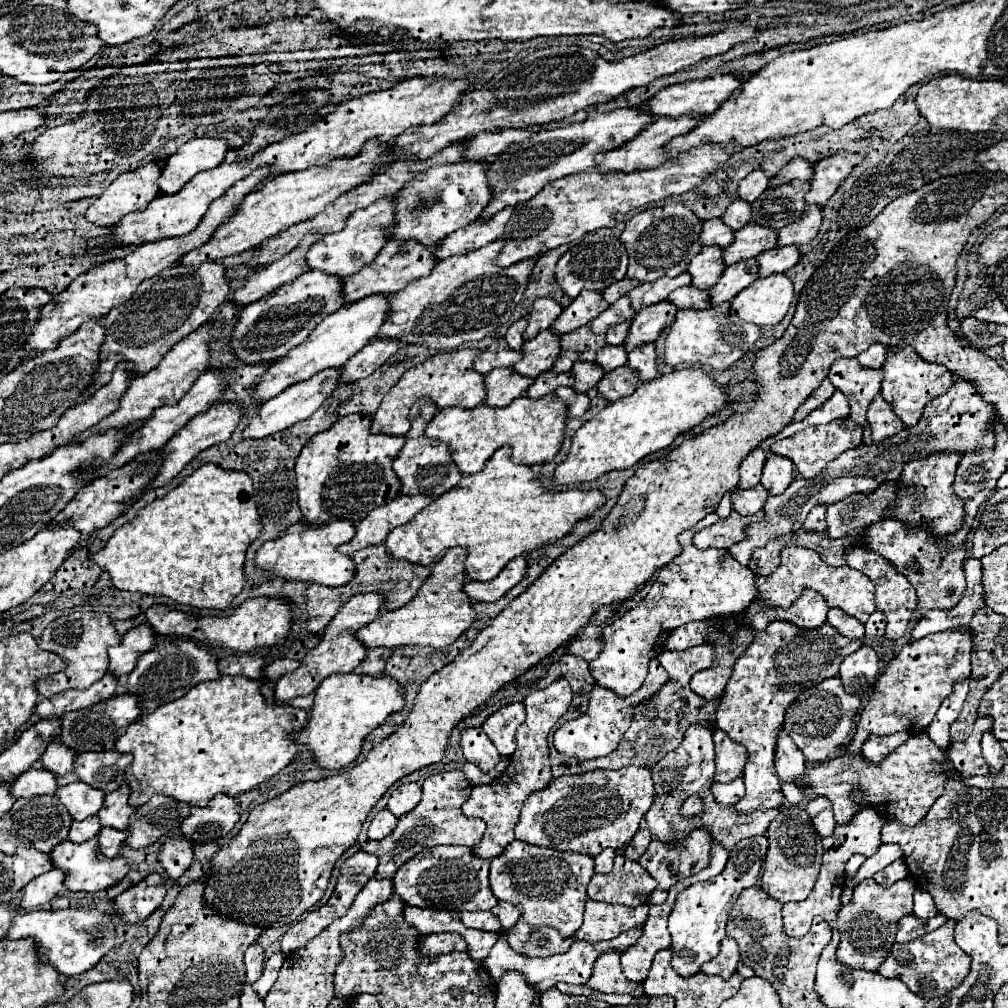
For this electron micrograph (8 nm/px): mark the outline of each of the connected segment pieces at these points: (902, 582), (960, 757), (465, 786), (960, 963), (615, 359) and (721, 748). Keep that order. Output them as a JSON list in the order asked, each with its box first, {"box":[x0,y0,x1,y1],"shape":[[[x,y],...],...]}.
[{"box":[846,545,916,641],"shape":[[[862,545],[862,549],[850,549],[846,559],[848,559],[848,565],[852,569],[862,571],[874,583],[874,587],[876,587],[876,591],[874,591],[876,609],[880,613],[884,613],[886,621],[888,621],[886,639],[898,641],[908,631],[908,625],[910,625],[910,619],[912,619],[912,611],[916,609],[916,593],[914,593],[914,589],[910,589],[910,583],[906,581],[906,577],[902,577],[894,569],[894,565],[890,565],[890,561],[886,561],[884,557],[878,557],[878,553],[870,553],[870,549],[866,549],[864,545]]]},{"box":[946,716,993,777],"shape":[[[989,716],[978,717],[974,723],[972,733],[964,741],[950,743],[946,749],[948,759],[952,761],[954,769],[962,777],[972,777],[972,775],[988,775],[988,765],[982,757],[981,738],[982,733],[991,731],[993,719]]]},{"box":[362,769,486,877],"shape":[[[460,769],[430,775],[422,785],[422,801],[406,817],[398,819],[394,833],[390,833],[390,837],[384,837],[380,841],[368,841],[362,845],[364,851],[378,855],[380,863],[376,877],[394,877],[398,867],[410,861],[422,849],[432,849],[438,845],[474,847],[482,839],[486,823],[480,819],[470,819],[460,811],[462,801],[466,801],[470,791],[472,785]]]},{"box":[878,919,970,999],"shape":[[[948,919],[942,927],[938,927],[932,933],[926,933],[908,943],[896,943],[890,951],[890,957],[882,963],[878,973],[882,977],[904,981],[912,993],[926,997],[926,999],[934,999],[942,993],[952,991],[954,987],[958,987],[964,981],[964,977],[970,971],[970,955],[966,955],[956,945],[954,927],[956,927],[956,921]]]},{"box":[596,345,628,371],"shape":[[[606,345],[596,355],[596,363],[606,367],[606,371],[612,371],[620,365],[626,365],[626,361],[628,361],[628,353],[626,353],[626,349],[622,349],[622,345],[616,345],[616,347]]]},{"box":[712,729,746,783],"shape":[[[722,729],[714,731],[712,741],[714,741],[714,749],[716,749],[714,781],[730,783],[730,781],[742,777],[744,765],[746,765],[746,749],[738,743],[730,741],[730,737],[726,737],[726,733],[722,733]]]}]

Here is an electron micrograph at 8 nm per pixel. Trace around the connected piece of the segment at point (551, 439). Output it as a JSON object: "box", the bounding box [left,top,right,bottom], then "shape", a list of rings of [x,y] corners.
{"box":[426,393,566,473],"shape":[[[554,393],[532,399],[532,397],[518,397],[508,407],[490,407],[490,405],[478,405],[472,409],[440,409],[436,417],[428,423],[426,435],[448,441],[456,465],[462,469],[462,473],[478,473],[484,463],[494,455],[496,449],[502,445],[512,445],[514,463],[550,463],[556,453],[562,447],[564,441],[564,429],[566,429],[566,403],[560,401]]]}

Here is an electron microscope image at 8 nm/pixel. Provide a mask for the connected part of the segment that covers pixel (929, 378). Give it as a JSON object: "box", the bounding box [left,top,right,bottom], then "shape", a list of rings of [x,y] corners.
{"box":[882,347,954,427],"shape":[[[894,347],[888,351],[886,363],[882,367],[884,381],[882,381],[882,397],[886,397],[886,403],[892,405],[892,411],[902,419],[904,427],[912,427],[922,417],[924,407],[936,399],[938,395],[946,393],[950,385],[954,383],[952,373],[942,365],[926,363],[918,357],[918,353],[912,347]]]}

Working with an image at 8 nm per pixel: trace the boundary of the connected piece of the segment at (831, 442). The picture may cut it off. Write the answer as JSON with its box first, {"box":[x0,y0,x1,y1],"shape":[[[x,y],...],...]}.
{"box":[770,419,863,479],"shape":[[[834,419],[826,425],[810,425],[810,427],[804,427],[802,431],[794,433],[792,437],[786,437],[782,441],[776,441],[770,451],[776,453],[776,455],[782,455],[782,457],[788,457],[796,469],[800,471],[800,475],[806,479],[814,479],[816,475],[822,473],[822,469],[834,459],[838,457],[840,453],[844,453],[846,449],[852,449],[854,445],[860,445],[863,441],[863,430],[856,421],[852,419]]]}

